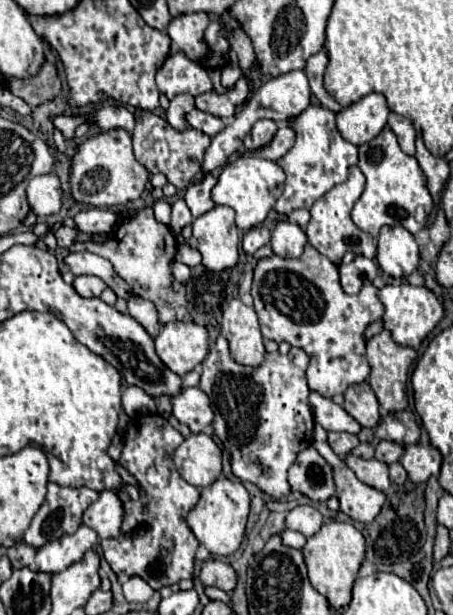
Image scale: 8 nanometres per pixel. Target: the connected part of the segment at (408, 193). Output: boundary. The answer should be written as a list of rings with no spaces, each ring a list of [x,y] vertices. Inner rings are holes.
[[[383,129],[375,139],[359,145],[359,169],[363,171],[367,181],[361,197],[351,211],[351,217],[361,231],[377,237],[381,227],[401,225],[415,235],[419,229],[425,227],[415,219],[415,209],[423,207],[427,217],[433,211],[433,199],[427,189],[427,179],[423,177],[423,169],[419,169],[415,157],[401,151],[399,141],[395,133],[391,133],[391,129]]]

